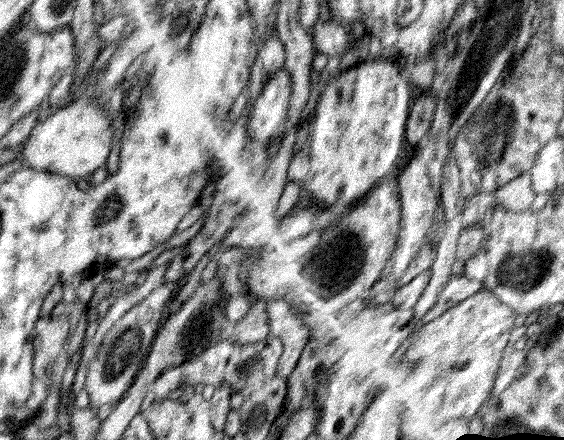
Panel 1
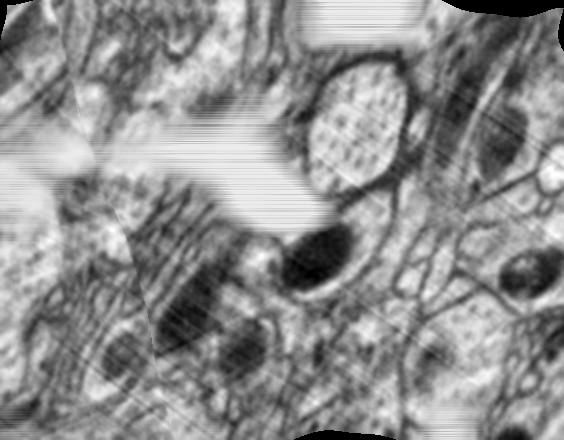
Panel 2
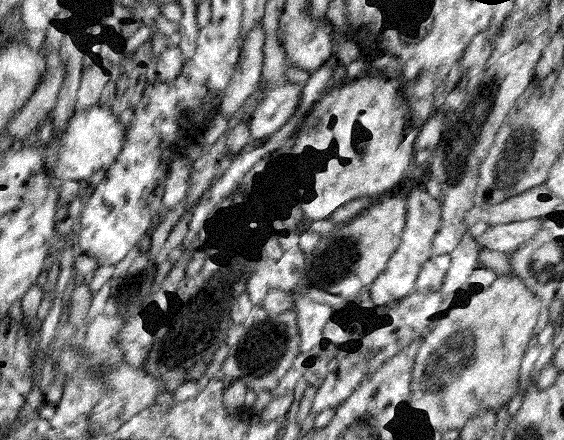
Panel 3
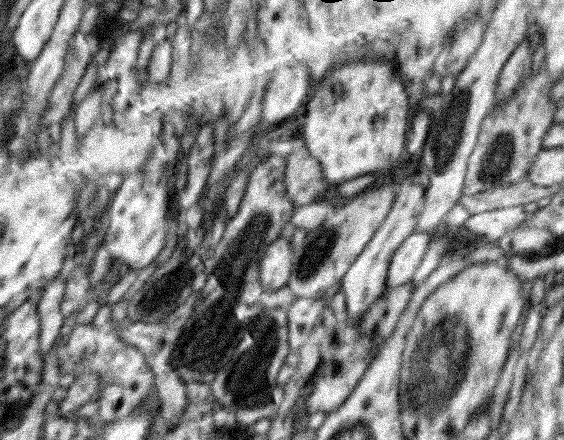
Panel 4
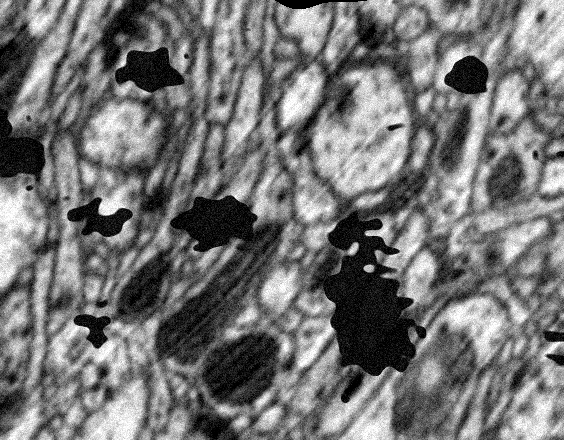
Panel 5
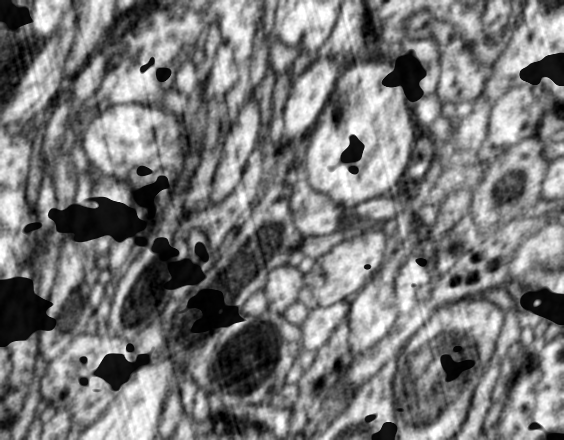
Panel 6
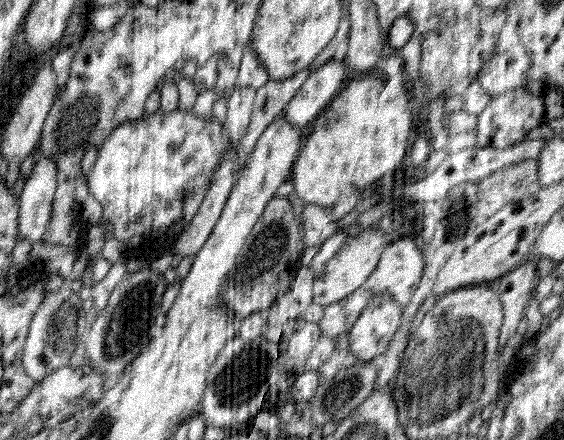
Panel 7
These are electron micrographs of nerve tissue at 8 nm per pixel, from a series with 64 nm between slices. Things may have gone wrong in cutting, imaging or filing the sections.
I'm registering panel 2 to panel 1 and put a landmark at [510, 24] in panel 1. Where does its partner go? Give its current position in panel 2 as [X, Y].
[519, 25]

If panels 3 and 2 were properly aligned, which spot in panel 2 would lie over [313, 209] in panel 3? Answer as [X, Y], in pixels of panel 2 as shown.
[322, 186]

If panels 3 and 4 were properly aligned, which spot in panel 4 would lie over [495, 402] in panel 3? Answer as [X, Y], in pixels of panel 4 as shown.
[486, 419]

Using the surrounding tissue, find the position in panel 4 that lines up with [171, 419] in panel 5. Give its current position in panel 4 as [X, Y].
[189, 430]

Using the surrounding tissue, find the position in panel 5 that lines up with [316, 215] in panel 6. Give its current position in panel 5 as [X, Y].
[322, 205]

